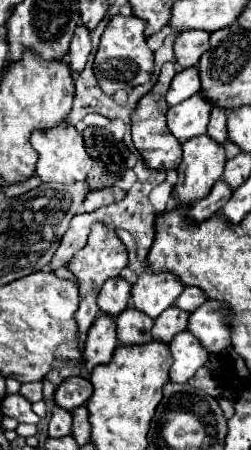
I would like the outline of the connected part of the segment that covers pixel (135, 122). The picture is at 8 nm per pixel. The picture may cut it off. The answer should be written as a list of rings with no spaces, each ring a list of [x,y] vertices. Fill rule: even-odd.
[[[164,63],[158,83],[138,101],[138,107],[132,115],[132,141],[134,141],[134,147],[140,151],[140,155],[144,157],[144,163],[150,169],[168,171],[168,169],[176,169],[178,163],[182,161],[182,145],[174,139],[174,135],[170,133],[170,129],[166,125],[166,111],[168,111],[166,91],[168,91],[174,75],[176,75],[176,65]]]

